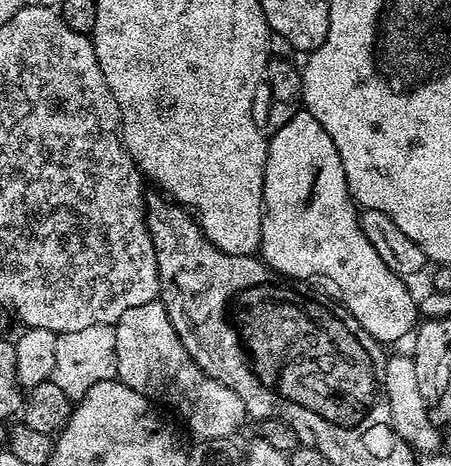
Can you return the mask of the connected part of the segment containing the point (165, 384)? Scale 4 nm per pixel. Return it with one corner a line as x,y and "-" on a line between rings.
160,300
130,307
126,315
116,320
116,377
126,387
138,391
147,401
157,406
173,409
188,424
193,438
206,441
228,439
228,436
246,420
244,404
230,387
213,381
194,363
194,359
182,347
170,315

